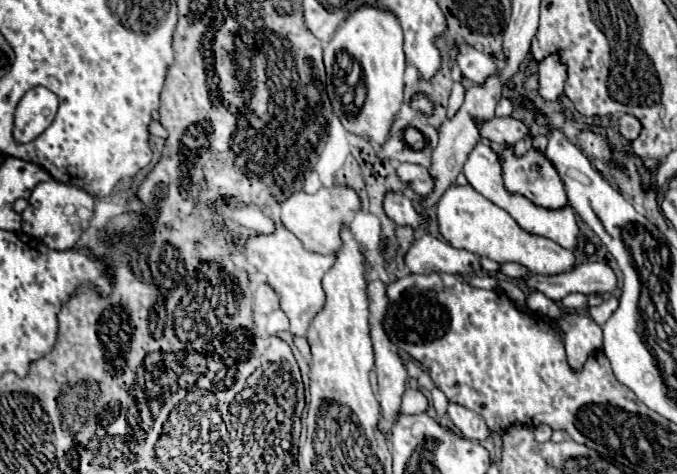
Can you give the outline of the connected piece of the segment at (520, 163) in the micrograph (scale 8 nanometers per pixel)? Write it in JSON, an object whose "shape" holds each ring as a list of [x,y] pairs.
{"shape":[[[506,147],[500,153],[500,165],[502,165],[502,179],[504,179],[506,191],[510,191],[514,195],[522,195],[522,197],[530,199],[534,205],[544,207],[544,209],[562,209],[562,207],[568,205],[566,189],[564,189],[564,183],[558,175],[556,167],[538,149],[532,147],[522,157],[518,157],[514,153],[514,147]]]}

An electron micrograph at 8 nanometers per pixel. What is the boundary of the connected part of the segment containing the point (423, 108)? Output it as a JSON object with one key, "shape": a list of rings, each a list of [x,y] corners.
{"shape":[[[424,93],[412,95],[410,107],[412,107],[418,115],[432,115],[432,113],[434,113],[434,103],[432,103],[432,99],[430,99],[428,95],[424,95]]]}

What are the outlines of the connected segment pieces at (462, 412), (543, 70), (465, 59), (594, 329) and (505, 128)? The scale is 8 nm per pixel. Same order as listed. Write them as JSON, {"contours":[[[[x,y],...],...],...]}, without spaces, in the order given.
{"contours":[[[[450,403],[450,405],[448,405],[448,415],[450,415],[452,423],[454,423],[454,425],[462,431],[462,435],[468,437],[468,439],[478,439],[478,441],[480,441],[480,439],[486,439],[486,437],[490,435],[490,431],[488,431],[484,419],[482,419],[478,413],[474,413],[474,411],[470,411],[470,409],[458,405],[458,403]]],[[[548,57],[538,63],[538,93],[542,97],[560,97],[566,81],[566,71],[564,65],[558,63],[556,57]]],[[[466,47],[466,53],[462,53],[458,49],[456,55],[454,55],[454,59],[456,59],[462,75],[466,79],[470,79],[472,83],[476,83],[476,85],[484,83],[484,79],[488,75],[496,73],[496,65],[494,65],[492,57],[486,55],[486,53],[482,53],[482,51],[478,51],[478,49],[474,49],[474,47]]],[[[564,315],[560,323],[564,331],[568,365],[572,371],[582,371],[588,355],[596,347],[602,347],[602,329],[590,317],[582,315]]],[[[492,117],[490,121],[476,121],[476,123],[480,129],[480,135],[494,143],[514,145],[524,135],[528,135],[528,129],[524,127],[524,123],[514,117]]]]}

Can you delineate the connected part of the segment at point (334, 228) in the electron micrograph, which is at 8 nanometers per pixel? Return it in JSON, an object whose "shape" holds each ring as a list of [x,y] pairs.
{"shape":[[[322,187],[314,195],[296,191],[286,201],[282,201],[280,207],[282,207],[280,217],[282,217],[284,227],[302,241],[306,251],[332,255],[340,249],[340,225],[352,221],[354,213],[360,209],[360,199],[350,187],[334,187],[334,189]]]}

